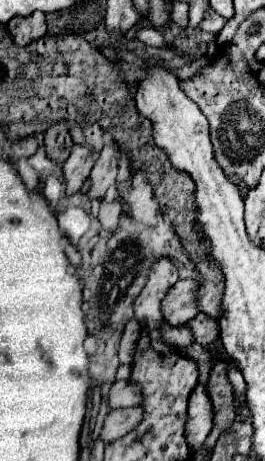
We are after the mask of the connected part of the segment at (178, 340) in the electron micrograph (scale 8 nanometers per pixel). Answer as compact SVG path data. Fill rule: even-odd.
M166 325L164 327L164 333L166 333L166 339L168 339L168 345L184 347L184 345L190 345L192 343L192 333L190 333L190 329L186 325L180 325L180 327Z

